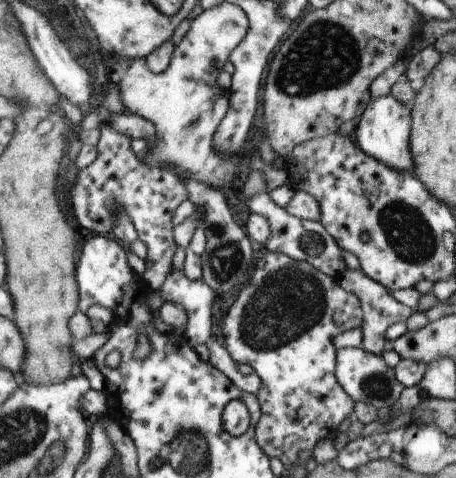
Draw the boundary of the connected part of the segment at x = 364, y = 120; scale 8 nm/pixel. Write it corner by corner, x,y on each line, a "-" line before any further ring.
391,95
383,96
383,98
372,98
367,104
367,108
360,114
359,123
357,124
355,133
356,145
367,155
371,156
373,160
381,162
395,170
395,172
413,172
413,154
409,152
409,135
412,130
412,116
411,110
408,110
404,104
400,101
395,100

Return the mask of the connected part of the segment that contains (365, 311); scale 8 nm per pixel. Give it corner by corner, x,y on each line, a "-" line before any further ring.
346,268
340,272
339,286
345,291
353,293
360,300
360,307
363,320
360,324
362,334
361,349
371,354
379,355
383,350
383,344
387,339
387,328
393,323
406,322
407,318
412,315
412,308
398,302
387,292
384,285
368,277
363,271
349,270

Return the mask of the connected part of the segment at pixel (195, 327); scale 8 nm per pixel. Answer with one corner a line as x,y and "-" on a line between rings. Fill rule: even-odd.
171,271
158,288
165,303
179,305
187,315
184,337
191,348
204,344
211,336
211,301
216,292
202,280
189,280
182,272

